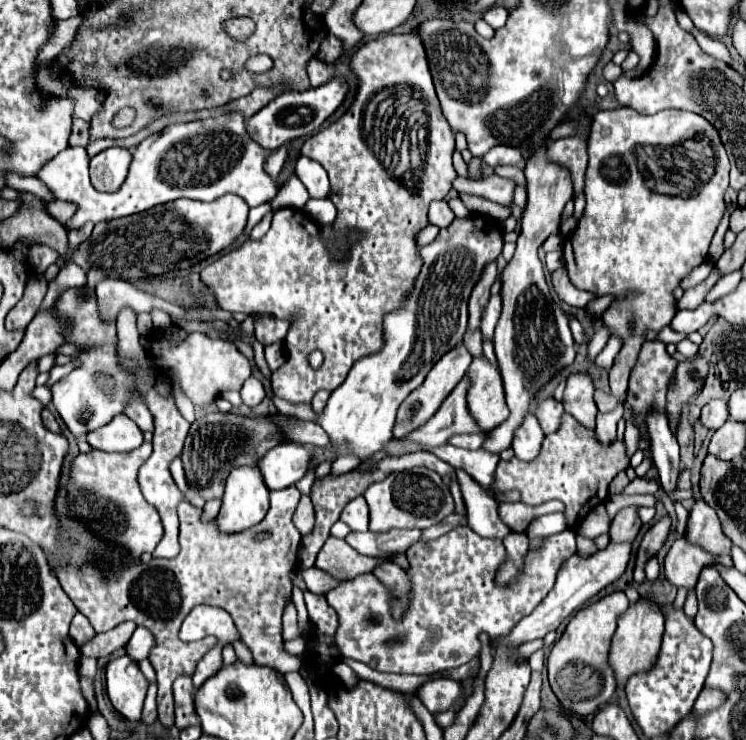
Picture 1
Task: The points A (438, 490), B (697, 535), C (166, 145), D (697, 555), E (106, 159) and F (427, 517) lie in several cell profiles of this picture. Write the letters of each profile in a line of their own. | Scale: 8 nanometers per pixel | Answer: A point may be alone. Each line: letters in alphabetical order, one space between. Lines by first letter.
A F
B
C
D
E

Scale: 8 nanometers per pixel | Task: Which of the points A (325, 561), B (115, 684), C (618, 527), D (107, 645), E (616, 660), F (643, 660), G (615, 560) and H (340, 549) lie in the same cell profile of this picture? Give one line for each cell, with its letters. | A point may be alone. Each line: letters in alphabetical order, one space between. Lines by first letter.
A H
B
C
D
E F
G

